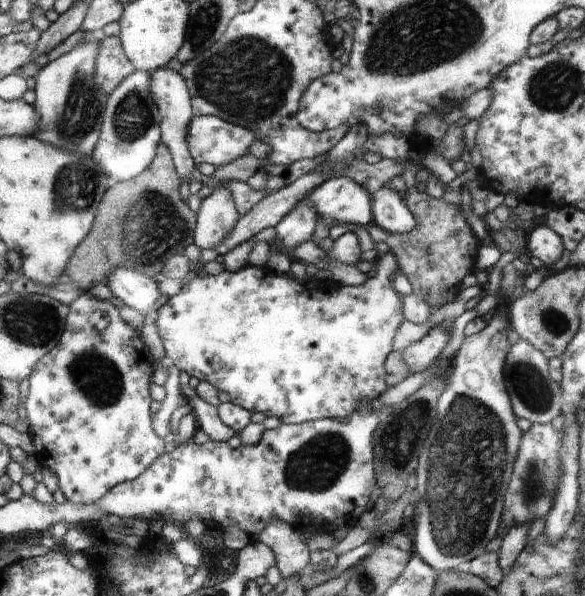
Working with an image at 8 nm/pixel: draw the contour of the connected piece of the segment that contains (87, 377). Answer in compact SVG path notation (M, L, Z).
M90 292L71 305L59 345L44 355L34 367L30 393L24 403L28 435L35 446L37 463L52 471L66 500L92 504L121 482L139 477L162 455L165 443L152 429L149 393L153 361L147 355L142 337L121 317L109 300L96 299Z

